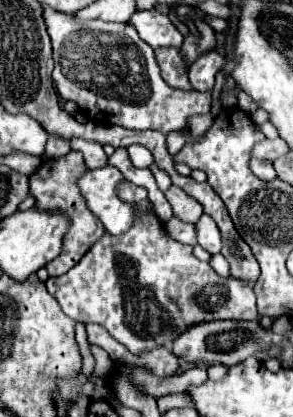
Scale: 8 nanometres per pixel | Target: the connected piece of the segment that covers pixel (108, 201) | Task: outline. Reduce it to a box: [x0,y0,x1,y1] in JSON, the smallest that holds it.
[77,165,133,235]

